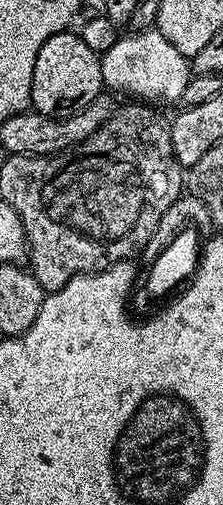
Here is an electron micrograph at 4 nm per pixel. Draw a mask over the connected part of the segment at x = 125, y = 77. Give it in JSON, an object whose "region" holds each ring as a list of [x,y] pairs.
{"region":[[[156,28],[129,32],[126,35],[126,38],[125,35],[118,37],[117,43],[101,55],[102,83],[110,91],[122,90],[125,94],[134,94],[137,97],[134,99],[145,104],[180,103],[183,88],[187,88],[187,80],[191,76],[190,59],[184,58]]]}

